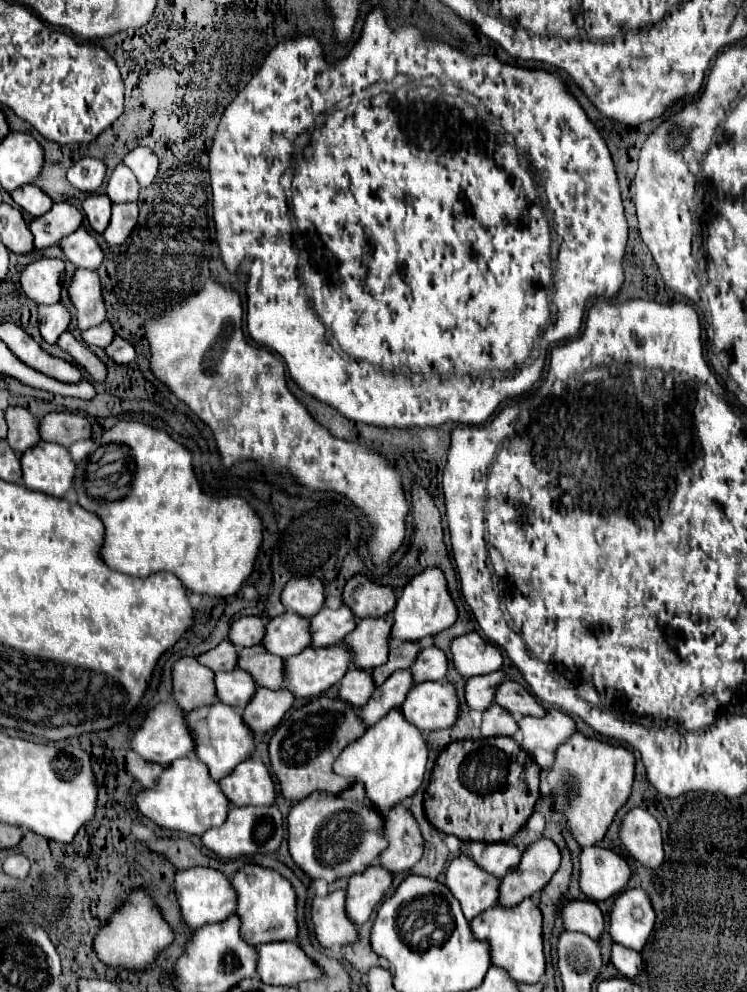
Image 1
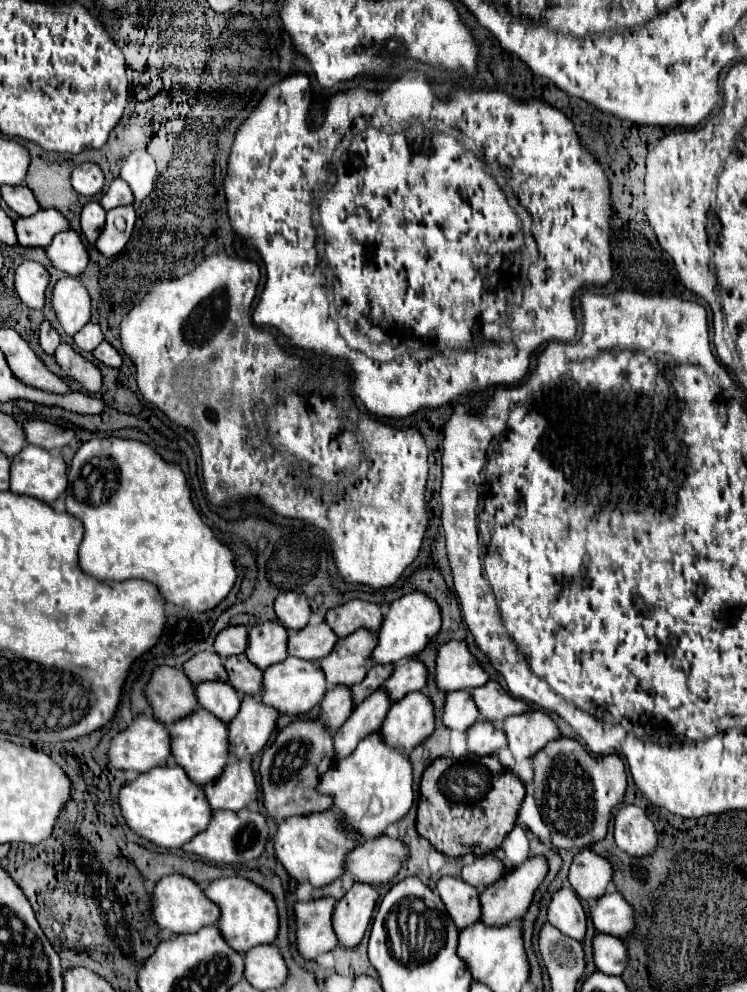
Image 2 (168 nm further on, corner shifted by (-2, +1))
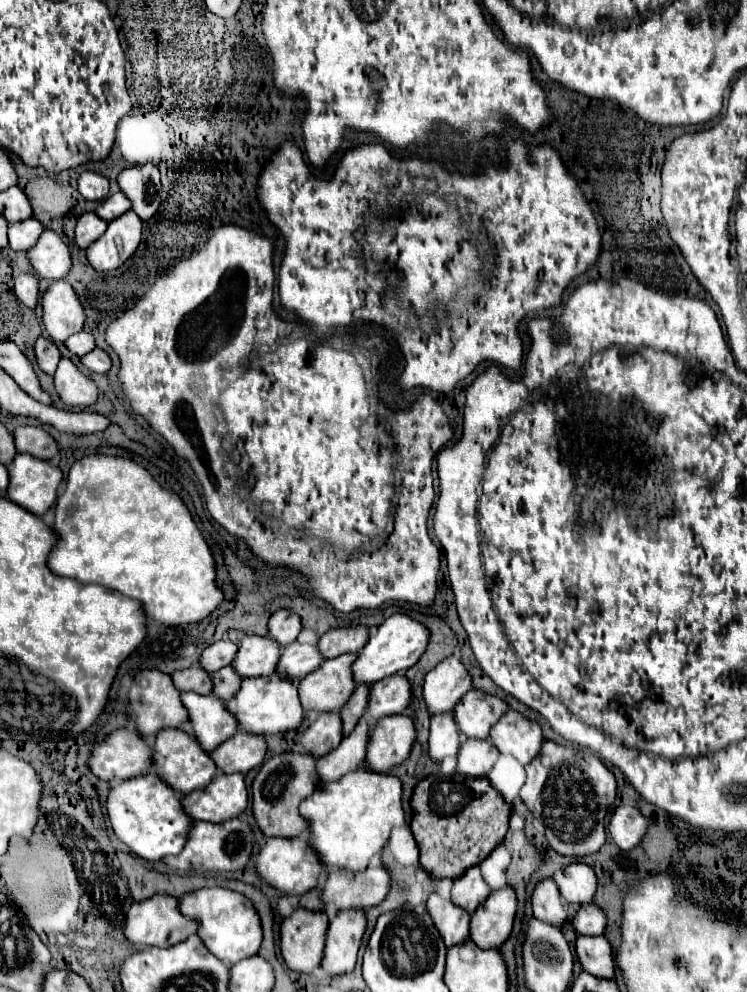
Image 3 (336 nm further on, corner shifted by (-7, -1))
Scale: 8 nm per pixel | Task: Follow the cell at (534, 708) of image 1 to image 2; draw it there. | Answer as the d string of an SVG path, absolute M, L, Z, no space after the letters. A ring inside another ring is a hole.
M489 680L485 686L471 690L471 696L479 710L479 718L491 722L493 726L499 726L501 720L505 720L511 714L529 710L529 706L523 700L511 696L495 680Z

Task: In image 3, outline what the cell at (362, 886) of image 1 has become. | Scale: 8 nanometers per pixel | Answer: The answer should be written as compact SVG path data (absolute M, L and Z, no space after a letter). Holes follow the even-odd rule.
M340 910L340 914L334 914L330 918L322 966L328 968L332 974L350 972L356 964L356 954L362 946L364 932L366 932L364 910Z

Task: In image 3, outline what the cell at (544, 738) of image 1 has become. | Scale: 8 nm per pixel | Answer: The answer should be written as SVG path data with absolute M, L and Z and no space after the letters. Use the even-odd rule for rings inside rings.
M508 710L494 724L490 738L502 754L512 755L522 764L532 762L532 758L540 754L540 746L544 741L540 724L528 720L516 710Z

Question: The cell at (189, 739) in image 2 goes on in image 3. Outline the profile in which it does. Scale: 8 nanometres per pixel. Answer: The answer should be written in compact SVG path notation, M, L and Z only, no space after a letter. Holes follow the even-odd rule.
M162 730L156 736L154 742L154 772L166 780L176 792L190 794L192 790L202 790L212 782L212 778L218 774L216 762L212 762L212 756L196 742L194 734L188 734L184 730Z

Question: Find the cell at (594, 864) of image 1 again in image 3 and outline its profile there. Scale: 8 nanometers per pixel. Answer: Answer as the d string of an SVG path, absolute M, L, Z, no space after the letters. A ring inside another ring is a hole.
M584 862L568 864L566 868L554 874L554 880L560 888L560 894L574 904L592 902L592 894L596 894L596 874L592 866Z

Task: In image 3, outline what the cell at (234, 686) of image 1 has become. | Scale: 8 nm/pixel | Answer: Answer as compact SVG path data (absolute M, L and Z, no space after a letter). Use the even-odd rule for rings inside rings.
M182 692L182 704L190 712L190 722L196 738L204 746L204 750L212 752L218 744L236 734L236 720L228 710L224 710L224 702L214 694L192 694Z

